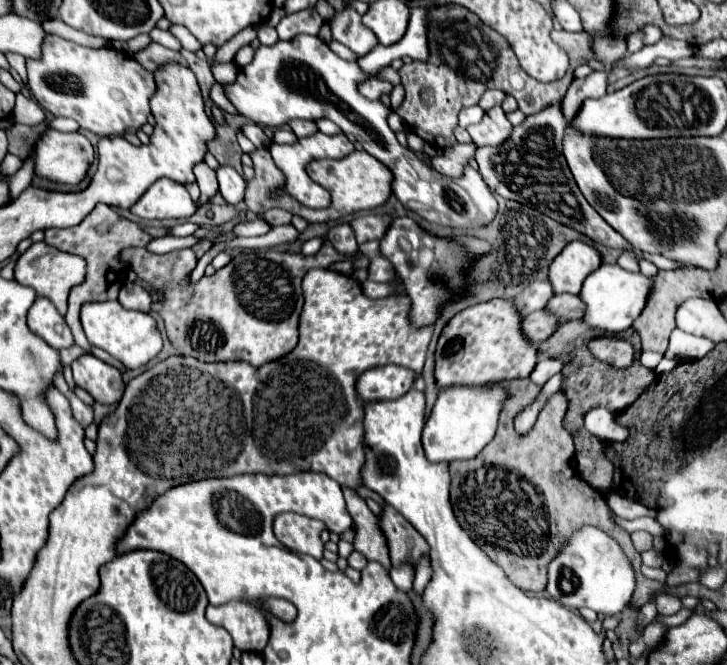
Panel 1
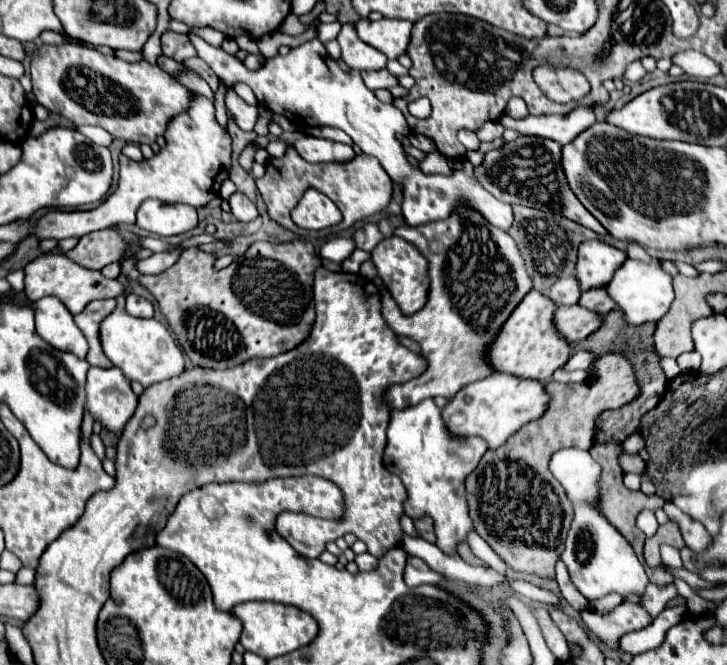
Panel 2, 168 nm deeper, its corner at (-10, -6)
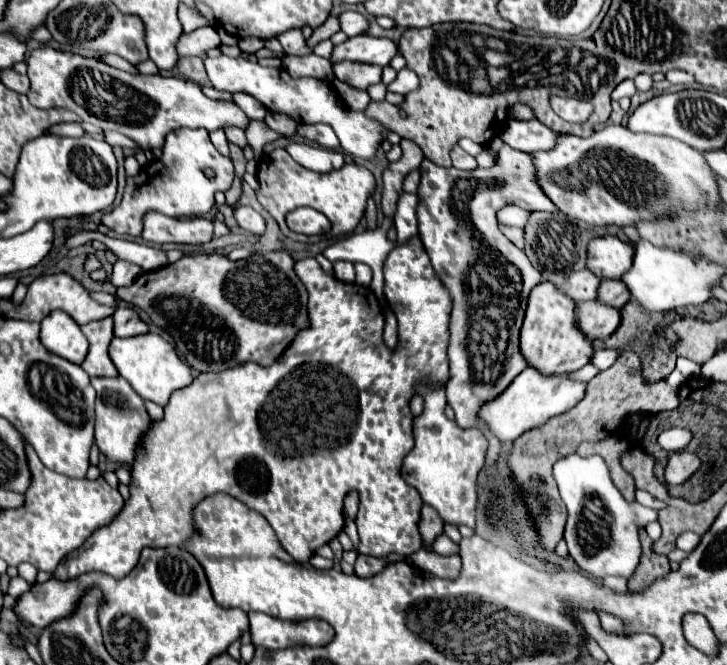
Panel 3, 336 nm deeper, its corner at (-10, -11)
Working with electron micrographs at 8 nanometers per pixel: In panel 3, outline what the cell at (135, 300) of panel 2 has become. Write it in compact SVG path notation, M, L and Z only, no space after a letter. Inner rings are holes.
M130 306L116 308L112 318L114 318L114 334L118 336L136 336L148 332L148 324Z

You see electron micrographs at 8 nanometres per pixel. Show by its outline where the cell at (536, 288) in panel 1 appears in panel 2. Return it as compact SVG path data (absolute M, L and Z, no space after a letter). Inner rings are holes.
M572 275L570 279L560 279L550 291L548 291L548 297L554 299L554 303L558 305L572 305L572 303L578 303L582 295L582 289L580 289L580 283L578 279Z

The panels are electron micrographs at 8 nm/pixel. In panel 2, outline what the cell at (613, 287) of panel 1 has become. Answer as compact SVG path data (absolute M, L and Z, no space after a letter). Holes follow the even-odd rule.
M628 259L614 275L614 279L606 285L610 297L616 301L616 305L624 311L624 319L632 325L642 325L646 321L658 321L664 317L664 313L670 309L670 303L674 301L674 287L672 277L662 269L662 261L654 259L650 263Z

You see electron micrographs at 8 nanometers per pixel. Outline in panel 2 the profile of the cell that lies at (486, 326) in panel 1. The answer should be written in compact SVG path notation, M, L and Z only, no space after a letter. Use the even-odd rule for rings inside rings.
M532 289L522 299L522 303L514 309L510 319L504 323L502 331L498 333L498 339L490 345L488 357L492 367L498 373L510 373L538 381L550 379L556 369L564 367L566 359L570 359L572 355L572 347L554 327L554 311L556 311L556 303L544 297L540 291Z

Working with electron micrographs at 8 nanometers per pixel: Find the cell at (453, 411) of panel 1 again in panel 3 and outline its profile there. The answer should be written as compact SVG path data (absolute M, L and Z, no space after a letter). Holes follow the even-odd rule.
M528 366L512 380L512 384L500 396L496 396L494 400L488 400L480 406L478 420L482 424L486 424L488 430L504 446L510 446L526 430L538 428L542 424L546 424L550 418L576 406L584 396L584 388L586 388L586 384L572 382L566 376L542 376L540 372L536 372L534 368Z

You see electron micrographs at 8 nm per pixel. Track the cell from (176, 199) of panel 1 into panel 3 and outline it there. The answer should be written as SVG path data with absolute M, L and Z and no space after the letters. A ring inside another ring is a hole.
M150 210L144 216L142 238L154 244L204 244L212 238L212 222L206 218L172 218Z

